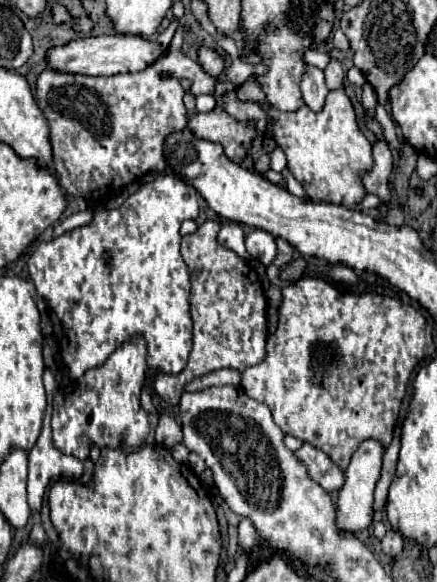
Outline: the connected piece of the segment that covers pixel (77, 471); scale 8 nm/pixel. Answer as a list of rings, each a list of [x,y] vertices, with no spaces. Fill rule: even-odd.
[[[52,369],[44,371],[44,387],[46,387],[46,411],[44,411],[44,421],[42,421],[42,433],[36,441],[36,445],[30,449],[28,459],[30,459],[30,471],[28,471],[28,505],[34,511],[40,511],[42,507],[42,497],[46,493],[46,489],[58,481],[58,479],[80,479],[84,473],[84,465],[82,461],[78,461],[72,455],[64,455],[60,451],[56,451],[52,447],[52,439],[50,439],[50,417],[52,417],[52,397],[58,391],[58,383],[56,383],[56,373]]]

